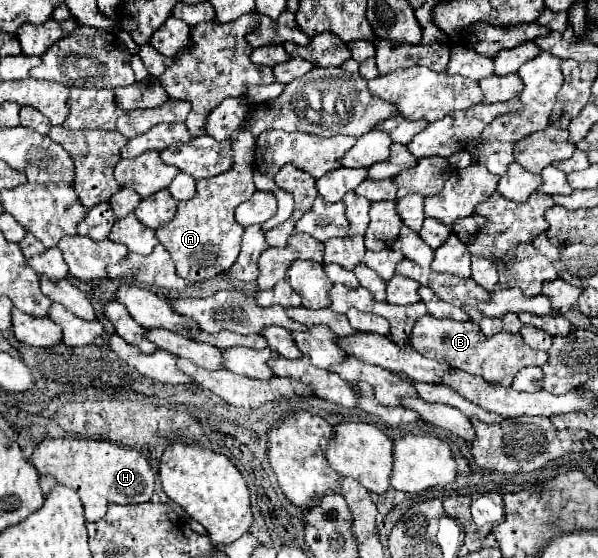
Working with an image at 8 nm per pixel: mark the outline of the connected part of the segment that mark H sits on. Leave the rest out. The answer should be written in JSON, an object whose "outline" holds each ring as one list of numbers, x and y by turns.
{"outline":[[46,439,34,447,30,461,46,463,48,473,58,483,72,487,86,509,88,521,98,521,108,503,146,503,154,491,154,473,148,459,136,449,124,449,110,441,94,439]]}

